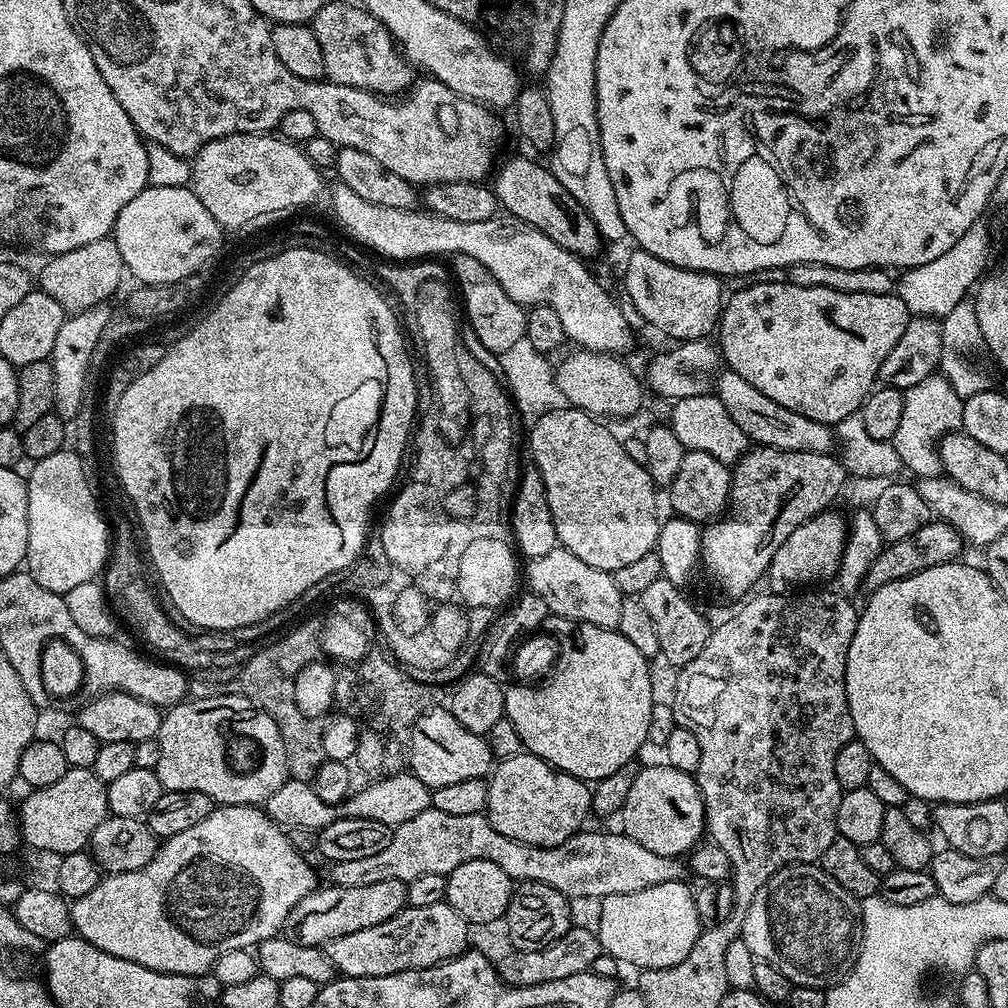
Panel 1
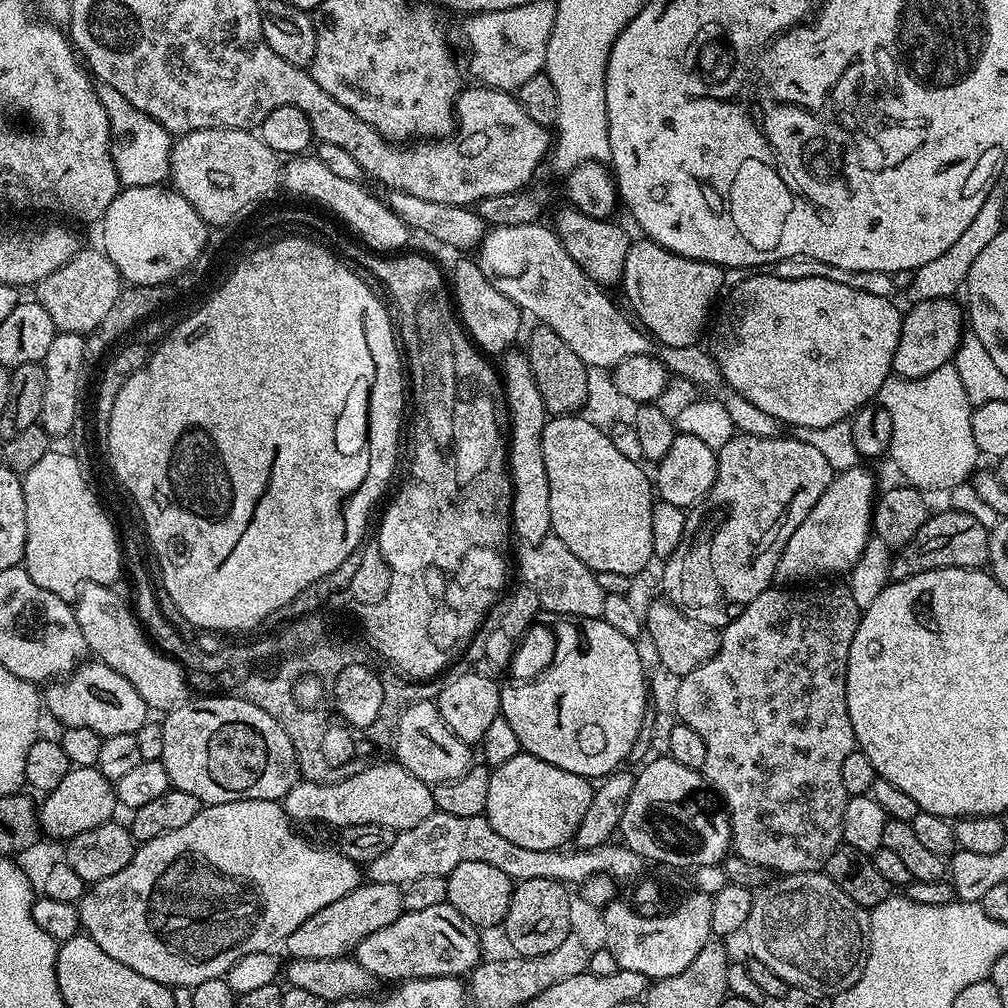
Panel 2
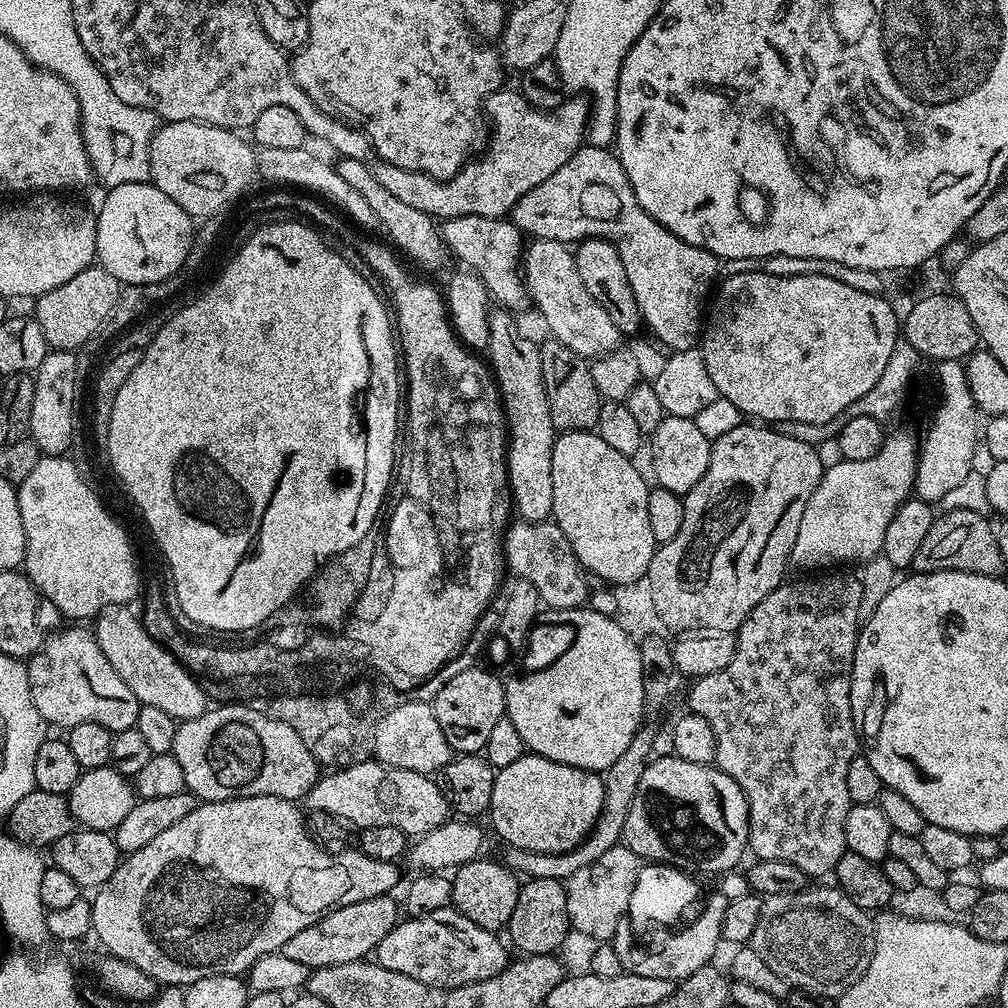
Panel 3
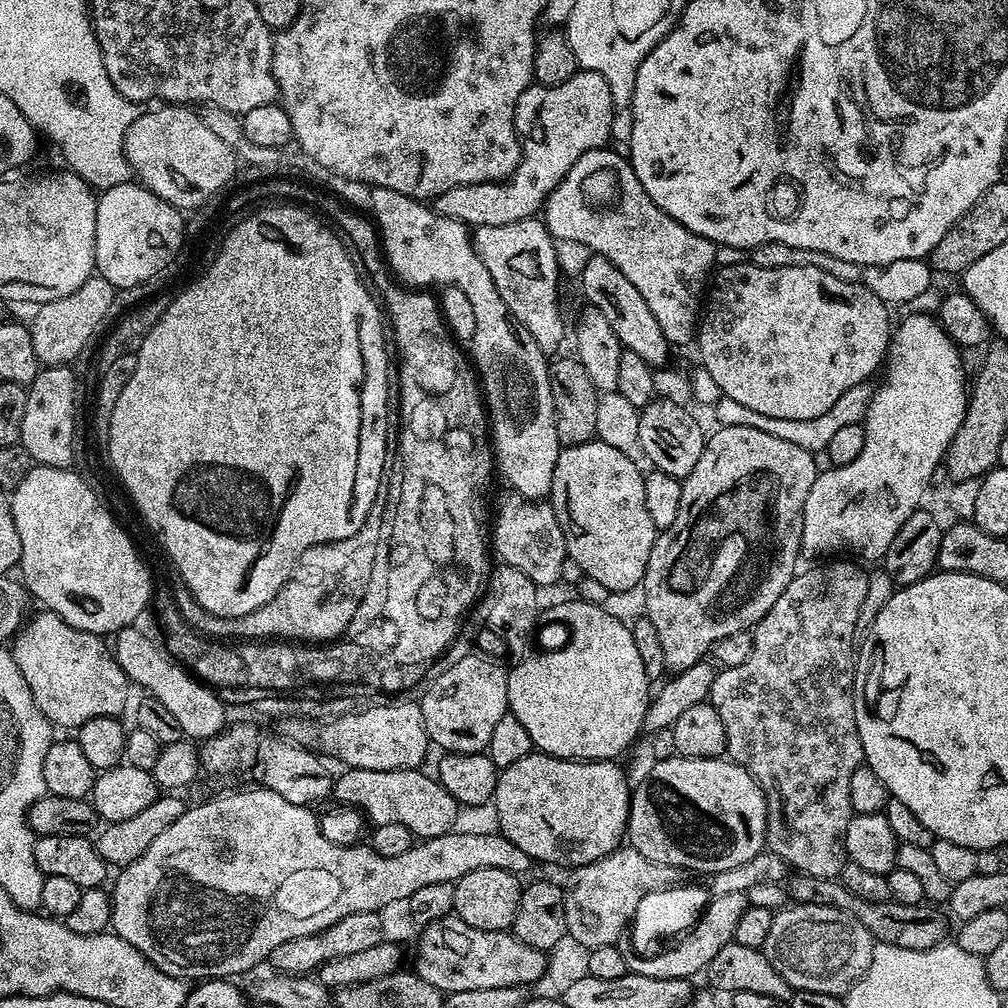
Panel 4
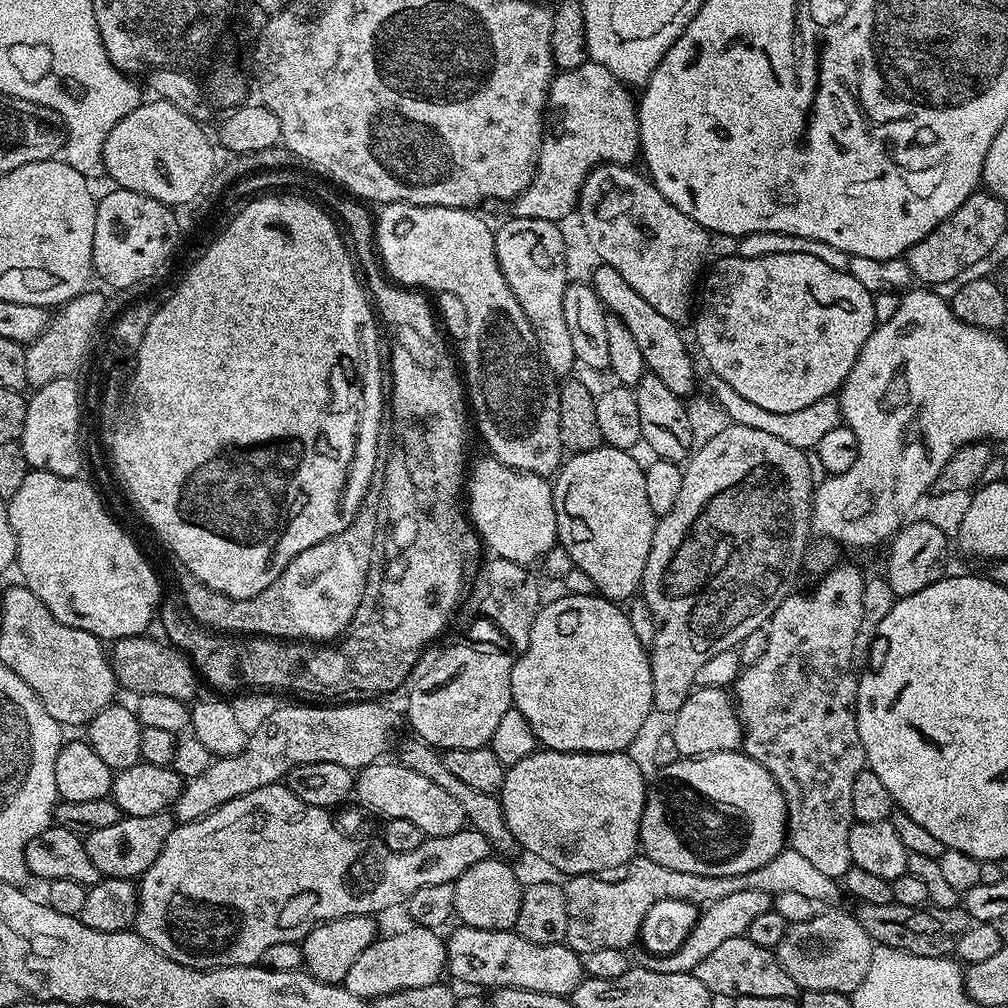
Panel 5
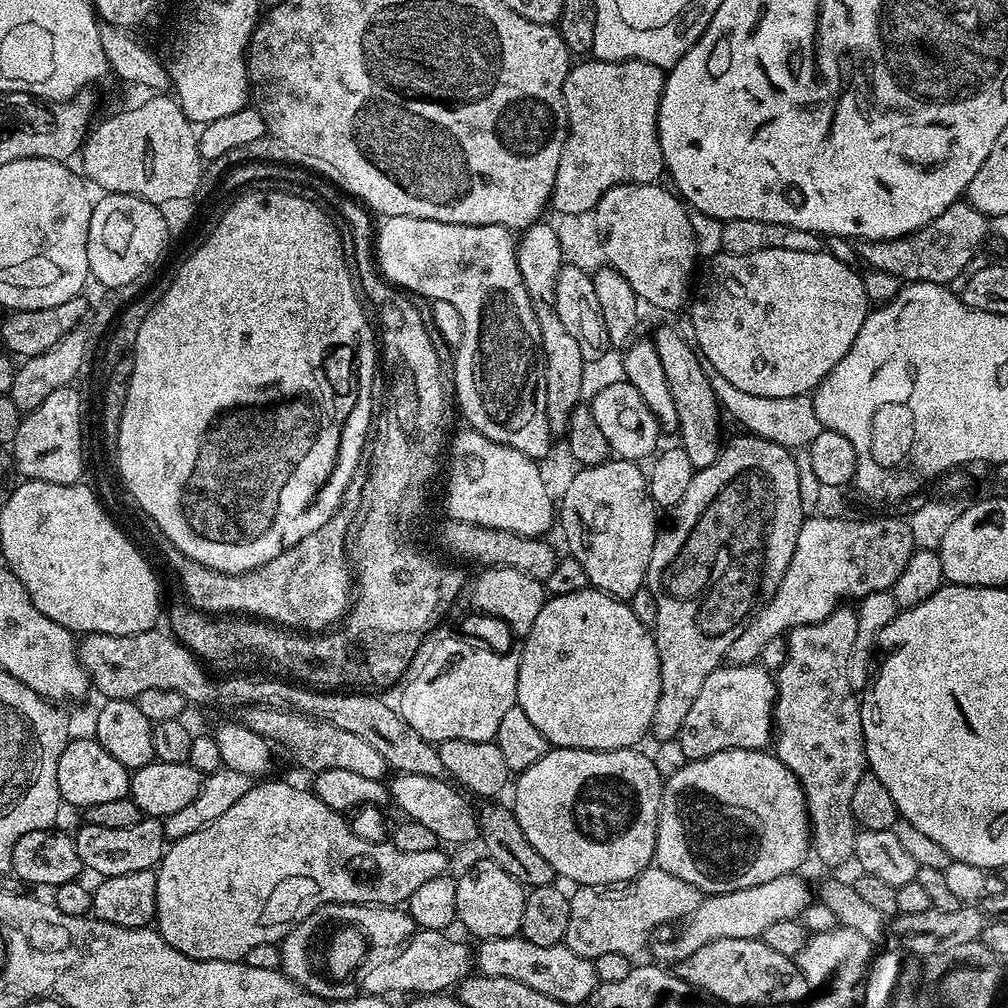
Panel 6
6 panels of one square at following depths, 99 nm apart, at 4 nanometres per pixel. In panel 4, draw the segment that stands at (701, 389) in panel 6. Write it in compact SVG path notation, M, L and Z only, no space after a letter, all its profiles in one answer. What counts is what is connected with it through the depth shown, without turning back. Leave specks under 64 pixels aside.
M592 254L578 277L578 283L588 299L587 303L598 309L602 318L606 318L606 322L610 322L610 330L618 334L627 351L638 354L638 358L653 366L669 363L670 345L666 334L662 332L662 326L658 326L658 318L654 318L650 306L646 306L646 298L638 294L637 288L626 279L622 270L618 270L618 266L614 266L614 262L610 262L605 256Z

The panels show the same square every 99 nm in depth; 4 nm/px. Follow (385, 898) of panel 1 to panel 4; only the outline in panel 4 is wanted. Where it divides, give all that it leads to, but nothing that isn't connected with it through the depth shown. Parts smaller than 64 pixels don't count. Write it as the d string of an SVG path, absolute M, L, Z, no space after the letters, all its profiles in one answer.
M359 912L358 914L346 914L334 926L323 928L315 936L303 936L302 938L290 938L274 946L270 950L267 963L272 964L271 971L281 976L306 976L315 973L324 964L334 959L344 958L348 954L361 953L372 946L378 946L386 940L384 934L384 920L380 912Z

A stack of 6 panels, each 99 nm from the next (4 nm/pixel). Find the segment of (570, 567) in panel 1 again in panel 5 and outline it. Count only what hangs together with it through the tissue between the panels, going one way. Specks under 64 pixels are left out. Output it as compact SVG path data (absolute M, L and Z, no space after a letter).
M484 454L481 460L471 461L466 476L466 515L476 529L483 547L487 551L489 548L493 557L501 556L510 562L532 566L535 560L543 561L551 548L558 544L552 484L545 477L536 476L532 472L519 472L517 468L506 466L491 454Z

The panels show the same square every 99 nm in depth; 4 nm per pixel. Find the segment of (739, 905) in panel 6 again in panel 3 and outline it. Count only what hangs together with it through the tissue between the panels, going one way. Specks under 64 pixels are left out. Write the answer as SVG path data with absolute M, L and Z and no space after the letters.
M713 891L713 896L704 904L704 909L685 926L681 932L673 934L669 940L661 942L657 948L643 948L636 944L637 937L632 931L628 922L621 922L616 925L616 932L612 935L610 943L625 972L630 974L642 974L642 978L666 978L673 982L685 980L690 974L709 967L713 963L712 955L716 947L721 947L722 941L722 918L726 915L728 899L720 893Z

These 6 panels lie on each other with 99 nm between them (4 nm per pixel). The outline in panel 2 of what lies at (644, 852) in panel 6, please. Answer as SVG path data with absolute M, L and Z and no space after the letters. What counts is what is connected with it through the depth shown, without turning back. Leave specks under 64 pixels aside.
M521 750L510 762L491 769L490 791L486 798L484 815L488 824L502 834L514 846L526 846L526 850L554 852L575 837L578 826L586 818L594 799L594 784L589 777L570 774L570 770L558 770L542 758L534 758Z

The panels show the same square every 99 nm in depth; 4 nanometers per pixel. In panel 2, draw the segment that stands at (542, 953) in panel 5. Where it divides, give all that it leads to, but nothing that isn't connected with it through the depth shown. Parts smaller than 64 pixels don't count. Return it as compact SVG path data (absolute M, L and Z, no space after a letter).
M439 904L429 906L427 910L404 911L397 920L390 922L390 926L382 930L374 930L374 934L362 938L362 942L356 947L354 958L377 981L403 982L422 978L442 978L443 976L464 978L482 959L480 936L481 933L475 926L466 918L462 918L462 914L458 914L458 910L454 910L451 904Z

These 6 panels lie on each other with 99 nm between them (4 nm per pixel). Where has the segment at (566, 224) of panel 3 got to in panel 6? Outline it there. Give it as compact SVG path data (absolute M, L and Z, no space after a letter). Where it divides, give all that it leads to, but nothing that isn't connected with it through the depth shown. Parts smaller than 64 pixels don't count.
M615 184L600 195L594 217L607 267L618 270L630 282L637 301L664 312L676 312L690 300L688 283L698 261L696 234L683 199L671 187L662 185Z

